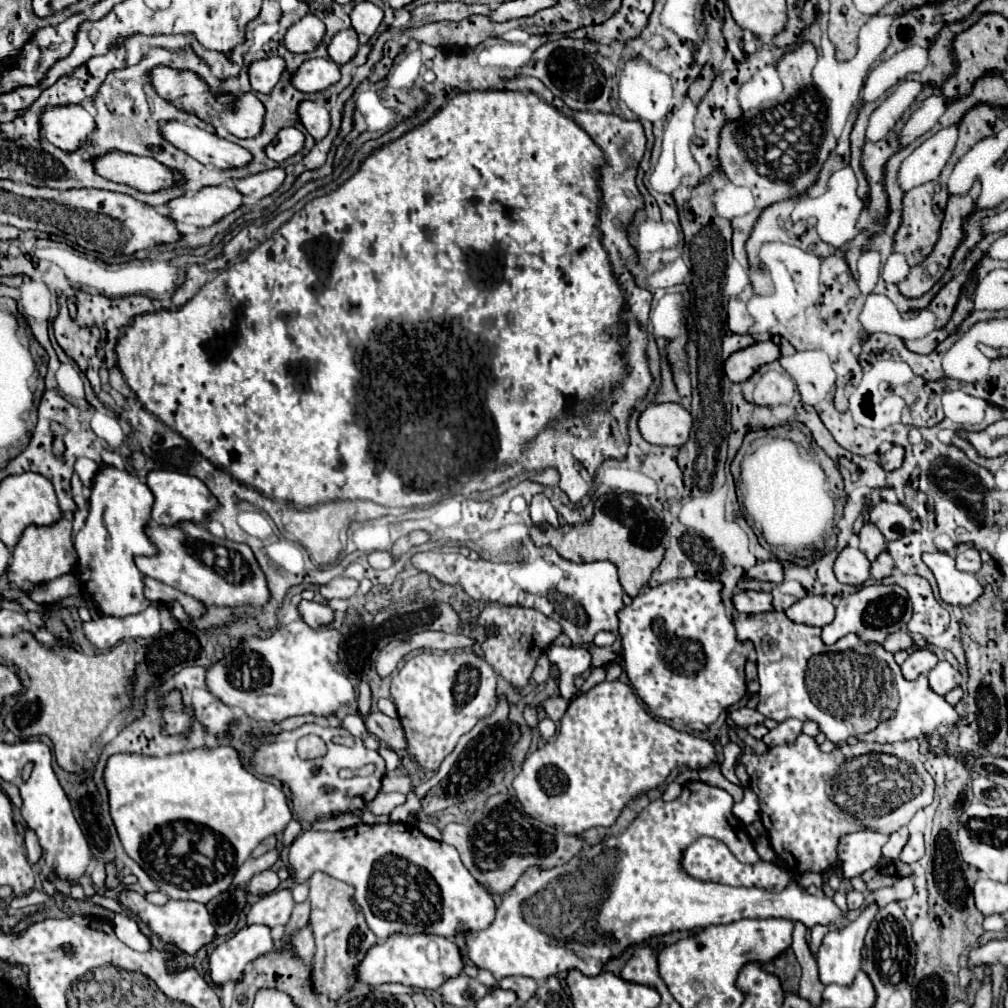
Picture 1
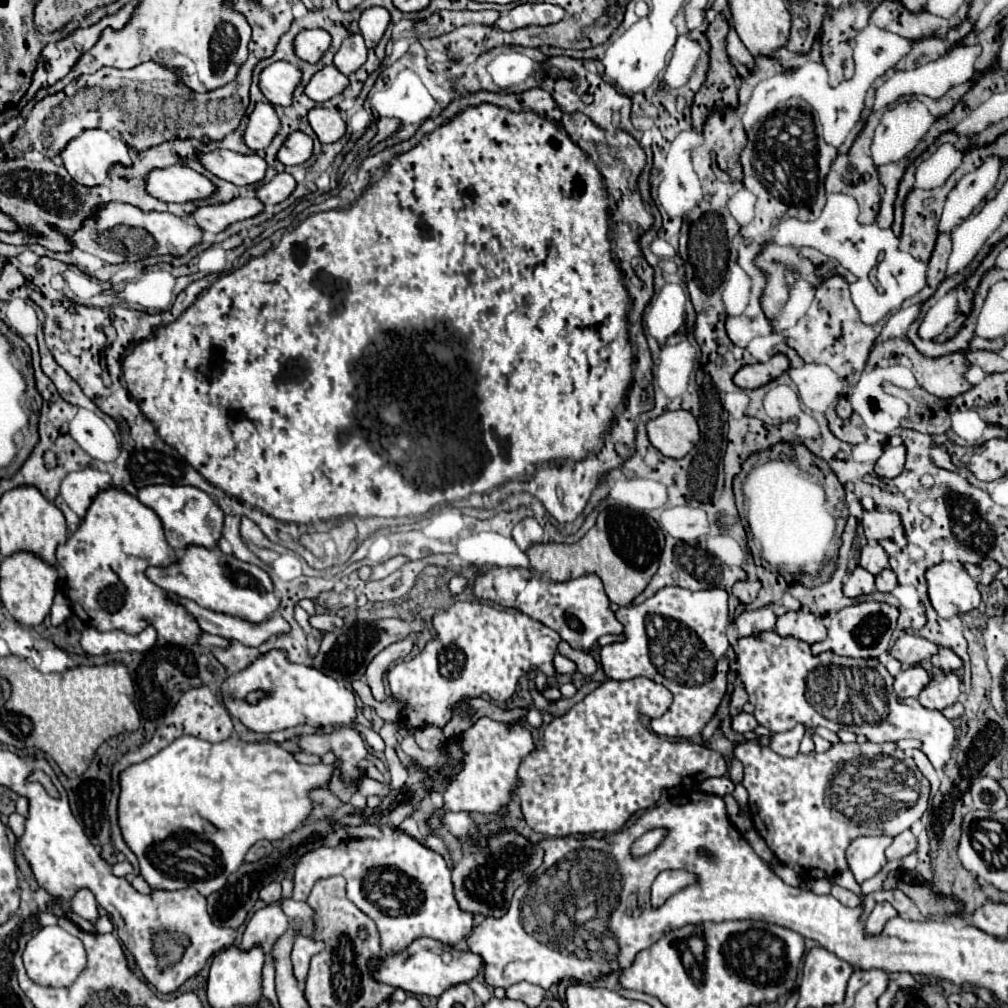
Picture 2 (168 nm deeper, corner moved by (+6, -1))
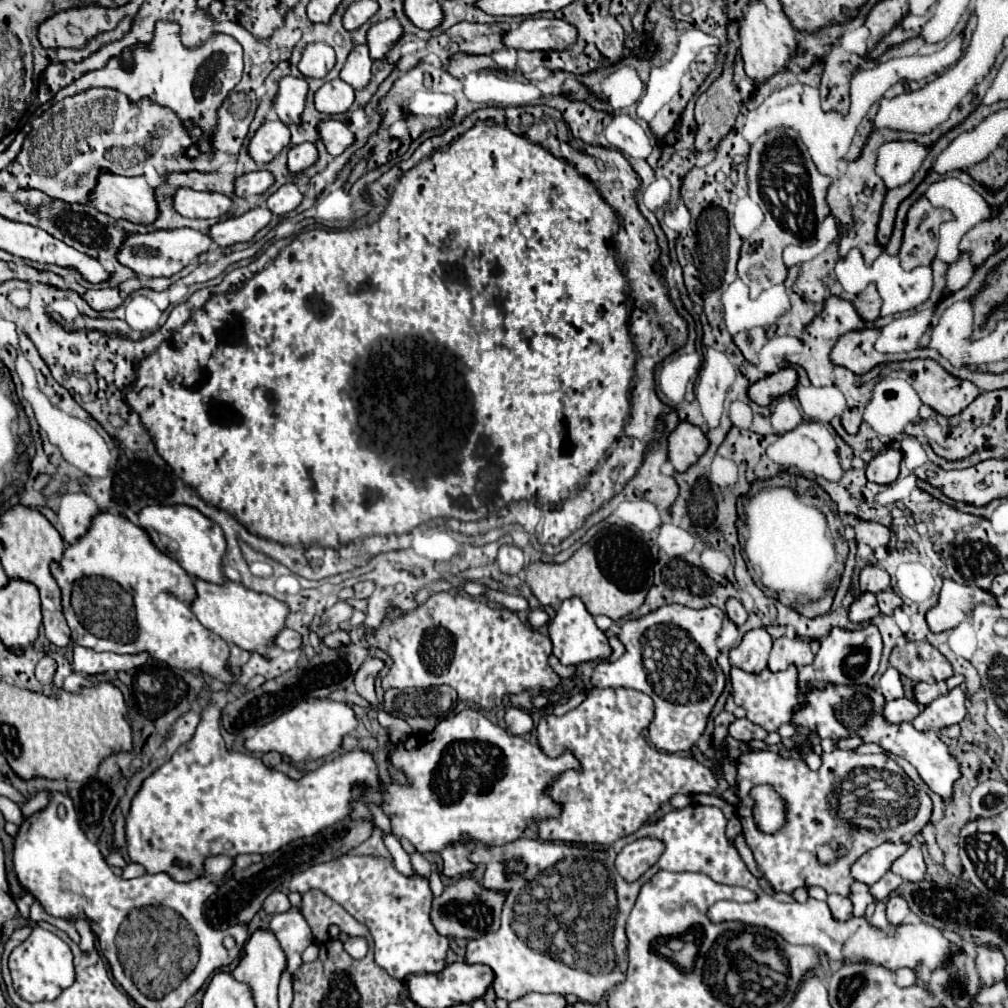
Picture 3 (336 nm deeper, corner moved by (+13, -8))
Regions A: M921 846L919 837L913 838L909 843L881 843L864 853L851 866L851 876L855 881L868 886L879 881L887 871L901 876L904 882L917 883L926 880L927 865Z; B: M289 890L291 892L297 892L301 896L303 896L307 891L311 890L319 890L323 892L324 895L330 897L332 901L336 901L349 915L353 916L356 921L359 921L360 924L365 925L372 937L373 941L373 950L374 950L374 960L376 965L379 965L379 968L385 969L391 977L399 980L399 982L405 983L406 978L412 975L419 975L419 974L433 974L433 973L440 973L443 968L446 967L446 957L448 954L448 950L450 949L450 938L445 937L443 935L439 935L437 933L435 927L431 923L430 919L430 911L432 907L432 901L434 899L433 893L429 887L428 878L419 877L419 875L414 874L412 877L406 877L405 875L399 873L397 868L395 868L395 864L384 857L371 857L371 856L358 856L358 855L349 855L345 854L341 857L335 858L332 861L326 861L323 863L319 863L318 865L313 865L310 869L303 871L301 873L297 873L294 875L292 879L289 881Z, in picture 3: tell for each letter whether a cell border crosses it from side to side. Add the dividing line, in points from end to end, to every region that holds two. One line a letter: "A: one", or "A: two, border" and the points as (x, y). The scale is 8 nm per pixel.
A: two, border (909, 843), (906, 851), (890, 866), (890, 870)
B: one

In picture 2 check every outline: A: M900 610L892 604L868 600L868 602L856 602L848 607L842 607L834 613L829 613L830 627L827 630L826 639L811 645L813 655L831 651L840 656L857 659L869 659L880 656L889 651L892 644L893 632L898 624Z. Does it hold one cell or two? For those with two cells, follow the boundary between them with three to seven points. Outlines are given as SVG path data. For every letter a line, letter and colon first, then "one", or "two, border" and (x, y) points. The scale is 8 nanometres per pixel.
A: one

